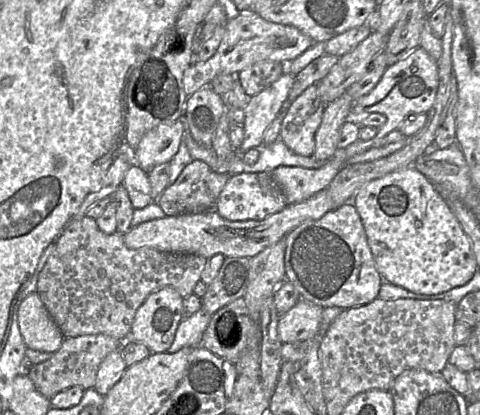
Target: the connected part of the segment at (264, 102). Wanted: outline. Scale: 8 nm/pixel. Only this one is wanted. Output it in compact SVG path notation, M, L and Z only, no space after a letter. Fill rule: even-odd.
M285 71L269 87L249 98L244 108L244 139L237 150L240 155L263 143L266 129L277 117L282 105L287 100L294 81L295 76Z

